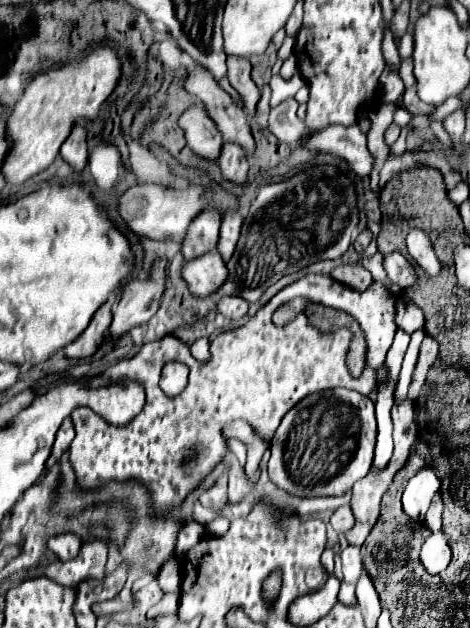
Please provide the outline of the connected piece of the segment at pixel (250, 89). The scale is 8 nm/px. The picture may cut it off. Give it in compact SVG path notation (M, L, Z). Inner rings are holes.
M227 56L227 68L229 68L229 82L231 86L241 94L243 106L247 106L251 112L255 112L255 104L259 100L259 88L251 80L251 64L247 58L241 56Z

